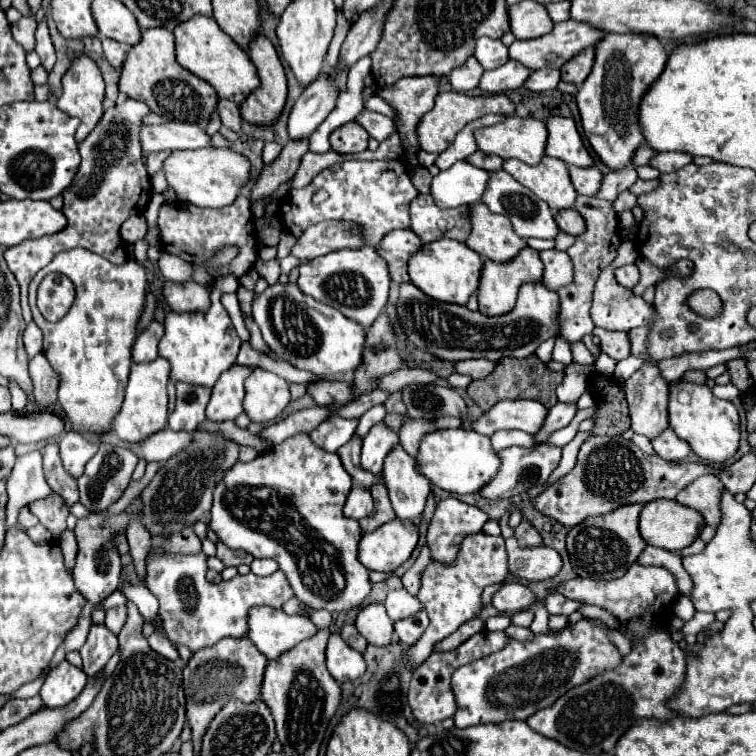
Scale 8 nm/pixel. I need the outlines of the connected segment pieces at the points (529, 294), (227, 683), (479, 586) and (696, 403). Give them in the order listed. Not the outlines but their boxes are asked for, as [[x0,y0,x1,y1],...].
[[396,283,558,361],[184,639,268,755],[404,533,508,669],[668,381,740,467]]

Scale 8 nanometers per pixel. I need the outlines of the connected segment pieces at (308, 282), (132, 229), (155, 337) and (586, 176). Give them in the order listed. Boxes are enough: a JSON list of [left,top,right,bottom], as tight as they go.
[[298,247,390,327],[120,215,148,243],[132,321,164,363],[568,165,602,197]]

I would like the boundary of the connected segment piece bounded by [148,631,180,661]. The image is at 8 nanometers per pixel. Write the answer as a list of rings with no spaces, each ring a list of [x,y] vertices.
[[[154,631],[154,633],[148,637],[148,643],[150,643],[150,647],[152,647],[158,655],[162,655],[162,657],[166,657],[166,659],[172,659],[172,661],[178,661],[178,659],[180,659],[178,649],[166,639],[164,633]]]

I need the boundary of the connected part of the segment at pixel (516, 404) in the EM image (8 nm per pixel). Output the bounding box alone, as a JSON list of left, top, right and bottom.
[474,399,548,437]

